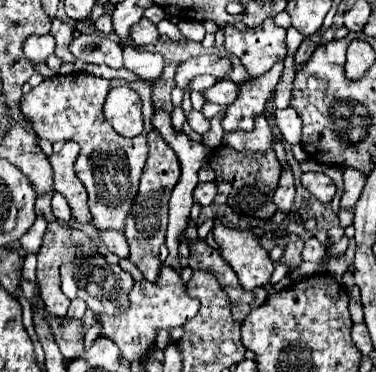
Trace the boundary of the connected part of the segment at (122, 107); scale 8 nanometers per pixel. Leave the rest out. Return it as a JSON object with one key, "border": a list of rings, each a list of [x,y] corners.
{"border":[[[118,87],[110,91],[104,102],[104,118],[112,128],[128,138],[134,138],[142,132],[142,104],[140,96],[127,87]]]}

